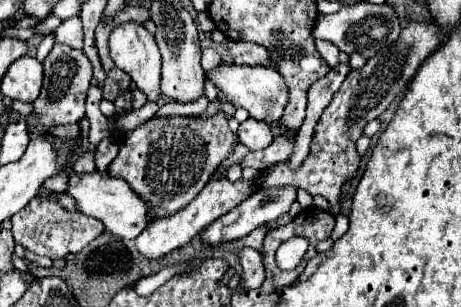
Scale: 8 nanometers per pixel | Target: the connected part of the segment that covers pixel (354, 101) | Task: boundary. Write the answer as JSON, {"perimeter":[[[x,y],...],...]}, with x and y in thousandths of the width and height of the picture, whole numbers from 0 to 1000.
{"perimeter":[[[941,62],[933,68],[889,68],[863,134],[846,153],[837,173],[820,173],[794,199],[790,218],[764,225],[755,251],[746,257],[742,283],[720,316],[716,342],[703,355],[703,368],[690,388],[690,407],[681,414],[677,479],[668,518],[655,531],[646,557],[633,557],[625,531],[599,537],[599,550],[586,564],[586,577],[564,577],[555,590],[555,609],[616,609],[636,603],[662,616],[675,638],[696,635],[711,648],[716,681],[725,707],[738,694],[738,648],[742,648],[742,603],[768,577],[781,505],[772,498],[772,453],[785,440],[785,414],[820,388],[842,342],[876,296],[876,283],[889,270],[889,257],[902,244],[915,199],[950,160],[950,88],[941,81]]]}

